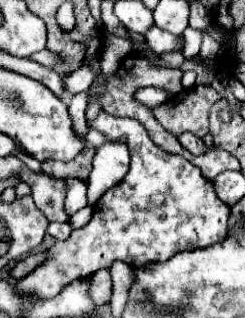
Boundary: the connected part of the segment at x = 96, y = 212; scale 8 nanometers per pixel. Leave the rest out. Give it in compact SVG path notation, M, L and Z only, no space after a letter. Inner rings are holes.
M101 111L93 121L89 121L89 127L101 131L109 141L117 141L119 137L127 137L127 147L131 153L131 167L129 173L117 187L111 187L93 207L93 219L83 229L77 229L71 233L69 239L57 241L53 247L45 251L45 261L33 269L29 275L17 281L17 291L21 295L37 295L41 299L51 299L61 291L61 287L67 287L67 283L73 283L77 279L89 279L99 269L109 269L115 261L123 261L133 269L139 269L147 263L163 263L171 259L173 255L181 251L195 251L205 249L209 245L221 243L227 235L227 219L229 219L229 207L221 203L213 191L213 183L201 175L201 171L189 163L181 155L171 155L163 149L159 149L147 135L145 127L135 119L121 119L113 117L105 111ZM157 197L165 197L165 203L153 201Z

